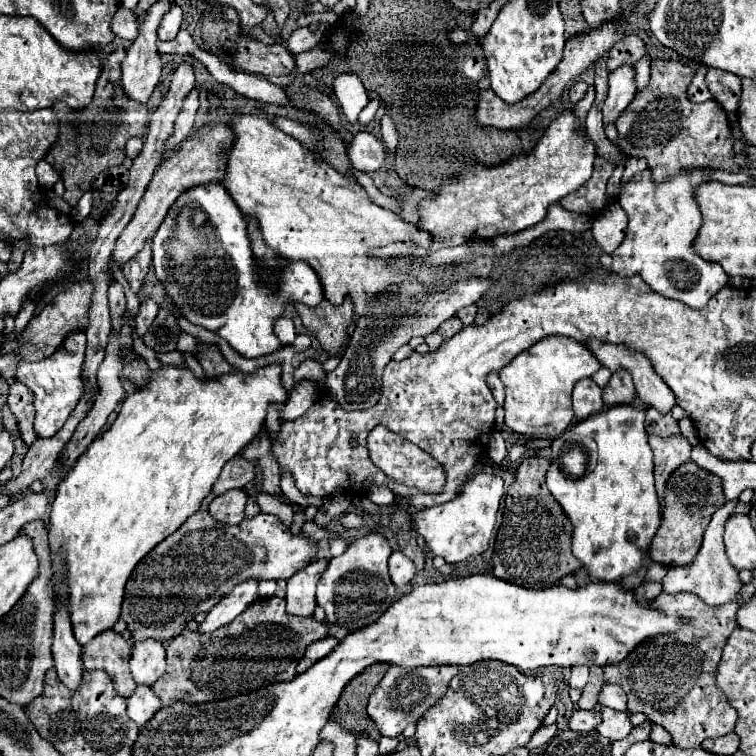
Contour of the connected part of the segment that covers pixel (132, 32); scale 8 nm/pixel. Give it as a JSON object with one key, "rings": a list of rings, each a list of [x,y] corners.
{"rings":[[[120,7],[114,13],[114,17],[112,17],[112,33],[122,37],[122,39],[128,39],[128,41],[136,39],[138,27],[136,27],[136,17],[130,13],[130,9]]]}

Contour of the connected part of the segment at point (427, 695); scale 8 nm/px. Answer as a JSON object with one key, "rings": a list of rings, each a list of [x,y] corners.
{"rings":[[[392,665],[386,671],[386,677],[376,685],[366,711],[382,735],[398,737],[408,723],[416,723],[446,693],[448,681],[456,673],[458,667],[454,665],[434,665],[416,669],[400,669],[398,665]]]}

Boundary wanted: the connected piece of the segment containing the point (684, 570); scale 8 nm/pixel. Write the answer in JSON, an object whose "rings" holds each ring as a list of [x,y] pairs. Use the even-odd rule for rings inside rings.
{"rings":[[[738,499],[726,501],[714,515],[712,521],[704,533],[704,541],[702,547],[696,555],[696,559],[684,567],[670,567],[666,577],[662,579],[662,591],[676,595],[680,591],[690,591],[696,593],[702,601],[706,601],[708,605],[722,605],[722,603],[730,603],[736,601],[740,597],[740,591],[744,587],[744,583],[740,581],[740,571],[732,569],[732,565],[728,563],[728,555],[724,553],[724,543],[722,543],[722,533],[724,533],[724,521],[728,521],[728,517],[734,513],[738,505]]]}

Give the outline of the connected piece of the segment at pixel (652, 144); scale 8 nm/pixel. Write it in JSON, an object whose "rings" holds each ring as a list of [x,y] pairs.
{"rings":[[[654,59],[652,61],[652,77],[648,87],[640,89],[640,93],[636,93],[634,101],[628,105],[628,109],[624,109],[624,113],[620,113],[620,117],[616,119],[616,129],[618,129],[618,145],[620,149],[636,159],[646,159],[652,171],[652,177],[656,183],[666,181],[668,177],[680,175],[680,173],[688,173],[688,171],[696,171],[696,169],[724,169],[724,171],[732,171],[738,173],[740,167],[734,163],[734,151],[732,151],[732,143],[734,139],[730,137],[730,123],[728,123],[728,115],[724,111],[724,107],[710,99],[706,103],[694,103],[688,99],[688,85],[694,79],[694,71],[690,65],[682,63],[682,61],[664,61],[664,59]]]}

